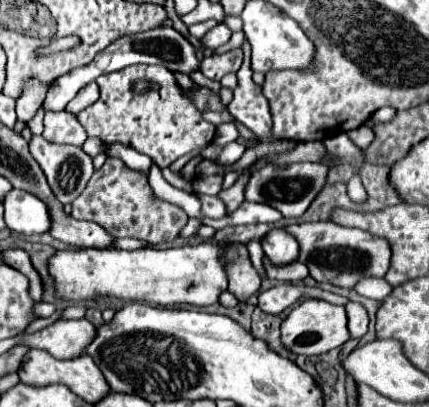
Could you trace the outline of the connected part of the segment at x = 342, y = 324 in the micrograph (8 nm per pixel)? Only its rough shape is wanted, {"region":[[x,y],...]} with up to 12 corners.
{"region":[[303,300],[281,324],[285,348],[303,356],[347,340],[345,306]]}

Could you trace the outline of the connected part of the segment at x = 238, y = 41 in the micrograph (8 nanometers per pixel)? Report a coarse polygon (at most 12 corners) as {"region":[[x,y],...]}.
{"region":[[233,32],[229,42],[219,46],[215,54],[223,54],[227,50],[241,48],[245,34]]}

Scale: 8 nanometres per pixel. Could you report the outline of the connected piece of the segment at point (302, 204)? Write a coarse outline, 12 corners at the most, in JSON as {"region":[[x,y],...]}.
{"region":[[319,162],[251,172],[245,200],[297,218],[321,192]]}

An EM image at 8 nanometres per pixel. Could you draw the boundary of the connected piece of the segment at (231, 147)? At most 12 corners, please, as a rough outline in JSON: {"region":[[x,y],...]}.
{"region":[[229,142],[217,160],[231,164],[245,150],[239,142]]}

